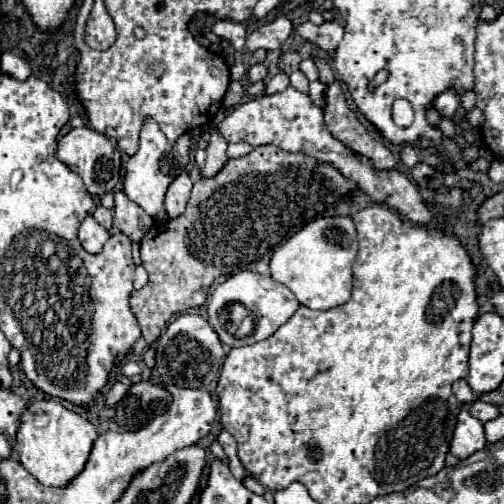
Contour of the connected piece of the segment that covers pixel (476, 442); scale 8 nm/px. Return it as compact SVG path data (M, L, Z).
M462 409L458 415L458 423L454 429L454 437L450 443L450 453L456 455L458 459L466 459L468 455L480 451L486 447L486 437L484 437L484 427L478 419L474 419L468 409Z

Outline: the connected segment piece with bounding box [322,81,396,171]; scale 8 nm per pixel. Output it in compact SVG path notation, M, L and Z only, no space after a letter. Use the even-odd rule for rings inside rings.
M338 81L330 83L326 89L326 107L322 109L322 113L326 127L334 139L342 141L354 153L368 157L380 171L392 171L396 167L392 151L384 145L382 139L372 137L364 125L364 119L348 107Z

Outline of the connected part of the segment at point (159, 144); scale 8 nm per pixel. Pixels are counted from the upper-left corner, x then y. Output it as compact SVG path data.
M146 117L142 131L140 131L140 147L138 151L128 159L126 163L126 175L124 175L124 193L130 201L140 205L152 219L160 221L164 217L164 195L168 185L178 177L178 173L184 173L190 163L190 149L192 149L192 137L190 133L178 137L178 141L170 143L166 135L160 131L158 123L152 117Z

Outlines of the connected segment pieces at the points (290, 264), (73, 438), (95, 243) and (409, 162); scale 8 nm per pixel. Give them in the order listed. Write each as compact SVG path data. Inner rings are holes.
M317 217L306 227L302 227L296 235L292 235L284 245L276 247L270 259L270 273L272 279L286 285L302 305L310 309L332 309L344 305L350 299L352 263L356 259L356 253L358 253L358 239L356 239L356 227L350 217Z
M52 399L34 401L26 407L20 419L20 429L16 433L18 457L26 471L42 485L66 487L84 469L96 437L96 427L78 413L62 407Z
M88 215L82 225L80 225L80 233L78 233L78 239L82 243L82 247L88 251L88 253L100 253L104 243L108 241L110 233L92 217Z
M404 145L404 147L402 147L400 157L402 157L402 163L404 163L408 169L412 169L412 167L418 163L418 155L416 155L414 147L410 147L410 145Z

